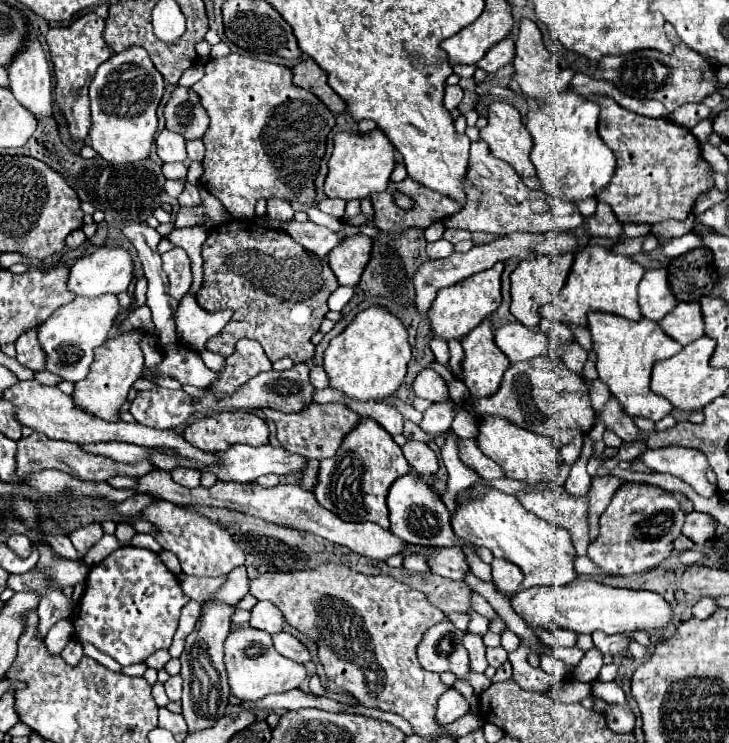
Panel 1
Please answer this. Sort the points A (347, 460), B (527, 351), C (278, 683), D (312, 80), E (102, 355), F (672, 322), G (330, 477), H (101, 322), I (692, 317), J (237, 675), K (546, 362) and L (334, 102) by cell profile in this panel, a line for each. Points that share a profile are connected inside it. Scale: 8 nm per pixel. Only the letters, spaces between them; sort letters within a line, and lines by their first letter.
A G
B
C J
D L
E
F I
H
K

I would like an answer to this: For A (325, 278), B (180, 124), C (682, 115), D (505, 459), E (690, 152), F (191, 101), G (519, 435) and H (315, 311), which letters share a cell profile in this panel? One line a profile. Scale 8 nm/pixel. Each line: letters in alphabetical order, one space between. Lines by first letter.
A H
B F
C
D G
E

